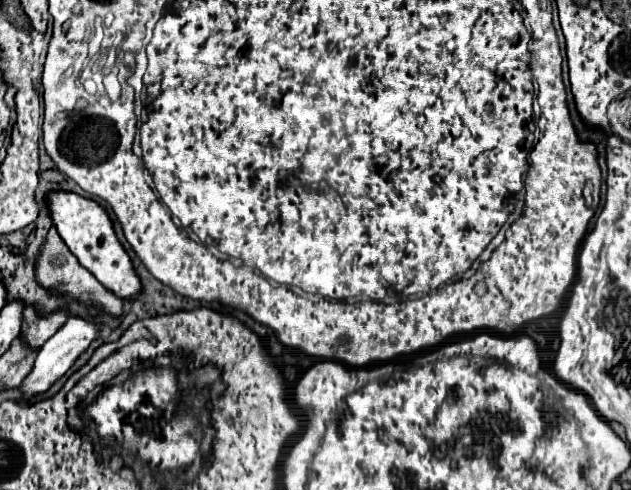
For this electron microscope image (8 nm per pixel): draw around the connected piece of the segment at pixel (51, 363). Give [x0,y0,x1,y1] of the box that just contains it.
[20,318,96,404]

